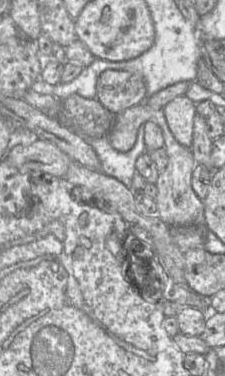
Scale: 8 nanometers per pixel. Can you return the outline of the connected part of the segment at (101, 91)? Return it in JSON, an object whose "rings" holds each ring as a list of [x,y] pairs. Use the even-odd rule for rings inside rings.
{"rings":[[[105,70],[96,83],[96,99],[113,115],[147,99],[141,75],[124,70]]]}

